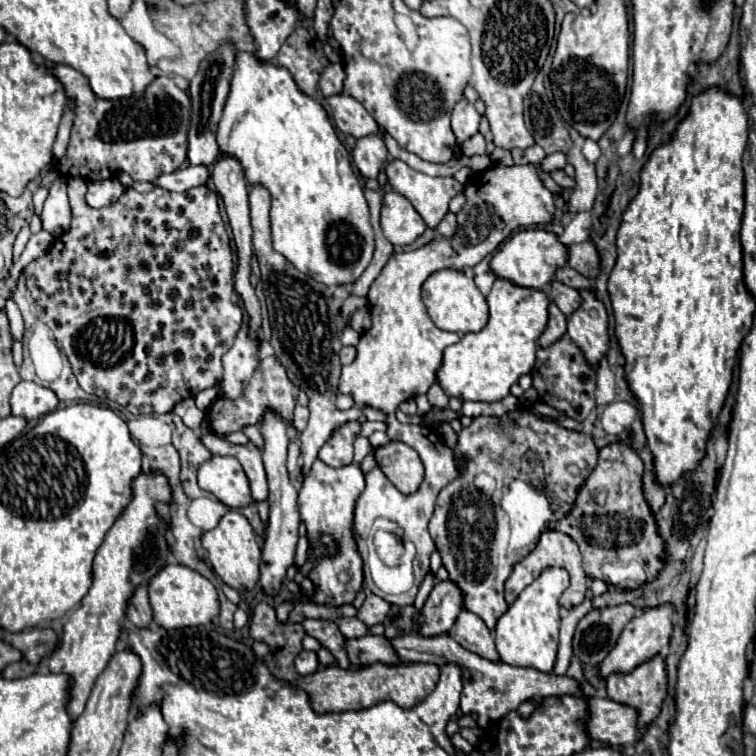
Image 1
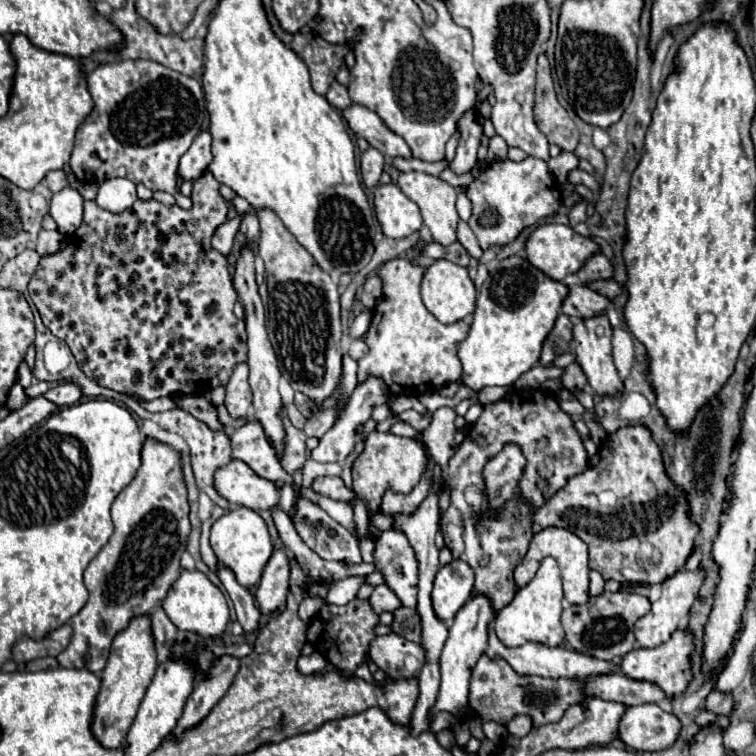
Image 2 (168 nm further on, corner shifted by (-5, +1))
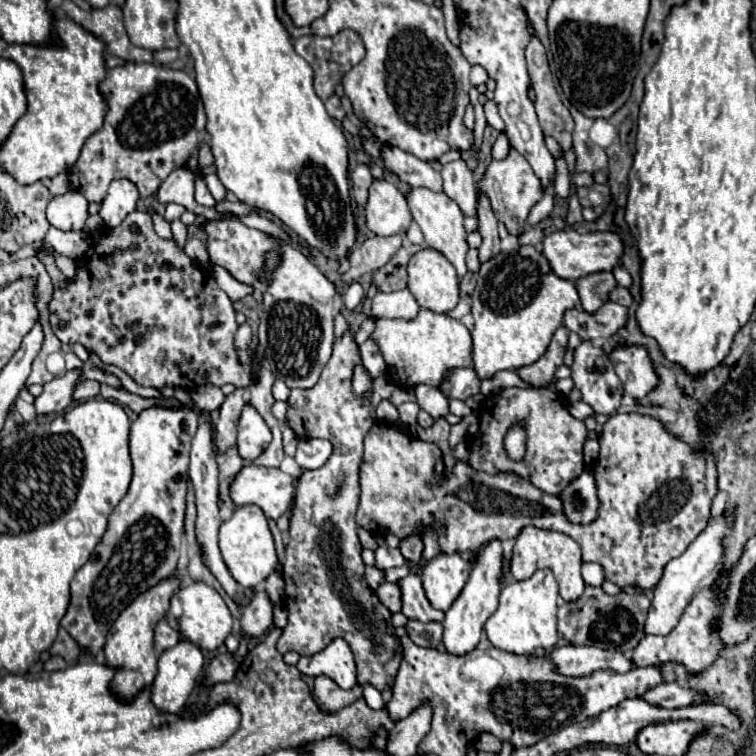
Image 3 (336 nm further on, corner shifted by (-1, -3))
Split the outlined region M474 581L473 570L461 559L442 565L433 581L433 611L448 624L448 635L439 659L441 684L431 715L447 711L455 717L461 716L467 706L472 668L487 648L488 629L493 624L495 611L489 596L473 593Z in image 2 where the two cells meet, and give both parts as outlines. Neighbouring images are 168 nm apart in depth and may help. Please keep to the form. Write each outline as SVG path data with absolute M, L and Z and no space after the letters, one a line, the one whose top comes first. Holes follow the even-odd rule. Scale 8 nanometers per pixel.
M453 559L437 571L431 592L433 611L448 625L457 612L471 598L475 576L469 564Z
M472 593L471 598L457 612L452 623L448 625L448 635L439 659L441 684L438 692L437 703L431 715L447 711L455 717L461 716L461 711L467 706L469 695L469 681L472 668L477 659L485 653L488 643L488 629L494 621L492 602L486 594Z

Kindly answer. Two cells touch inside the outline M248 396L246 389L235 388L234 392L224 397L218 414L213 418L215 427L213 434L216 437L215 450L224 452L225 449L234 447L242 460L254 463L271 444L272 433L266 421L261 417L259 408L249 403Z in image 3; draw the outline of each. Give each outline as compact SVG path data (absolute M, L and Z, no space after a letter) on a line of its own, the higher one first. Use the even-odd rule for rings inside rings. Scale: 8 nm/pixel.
M235 388L234 392L224 397L220 410L213 418L216 437L215 450L224 452L234 447L238 435L238 423L245 405L249 403L246 389Z
M247 403L238 423L237 441L234 444L239 457L248 463L254 463L271 442L271 430L261 417L259 408Z

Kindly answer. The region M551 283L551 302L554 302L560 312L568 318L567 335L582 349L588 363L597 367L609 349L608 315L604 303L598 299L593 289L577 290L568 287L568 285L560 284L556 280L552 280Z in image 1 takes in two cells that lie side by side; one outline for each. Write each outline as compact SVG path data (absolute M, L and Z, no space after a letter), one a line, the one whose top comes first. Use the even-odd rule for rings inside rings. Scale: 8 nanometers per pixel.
M552 280L551 283L551 302L554 302L560 312L569 318L578 309L580 302L582 302L579 290L560 284L556 280Z
M580 289L579 294L582 302L567 319L567 335L582 349L588 363L597 367L609 349L607 310L593 289Z

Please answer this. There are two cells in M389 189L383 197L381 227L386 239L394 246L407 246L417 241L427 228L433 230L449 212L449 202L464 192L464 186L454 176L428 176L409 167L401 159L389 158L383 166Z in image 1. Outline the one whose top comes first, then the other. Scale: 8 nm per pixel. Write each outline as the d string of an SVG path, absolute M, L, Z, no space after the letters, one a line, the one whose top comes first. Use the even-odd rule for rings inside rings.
M389 158L383 168L384 171L386 171L386 177L388 177L389 189L404 195L404 197L412 203L414 209L422 216L427 228L433 230L439 225L444 215L449 212L449 202L451 199L453 199L455 195L464 192L465 185L461 185L454 176L428 176L421 171L412 169L407 163L401 161L401 159Z
M388 189L383 197L381 227L394 246L407 246L417 241L427 225L412 203L397 191Z

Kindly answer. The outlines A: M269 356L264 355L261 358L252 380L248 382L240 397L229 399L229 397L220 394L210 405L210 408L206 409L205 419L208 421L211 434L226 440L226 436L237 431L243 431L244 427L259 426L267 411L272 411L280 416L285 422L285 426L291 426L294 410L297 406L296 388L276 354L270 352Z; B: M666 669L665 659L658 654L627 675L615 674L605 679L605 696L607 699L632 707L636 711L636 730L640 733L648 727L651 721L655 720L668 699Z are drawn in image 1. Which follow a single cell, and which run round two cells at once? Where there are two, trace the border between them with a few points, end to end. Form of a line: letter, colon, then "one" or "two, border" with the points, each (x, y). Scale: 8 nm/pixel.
A: one
B: one

